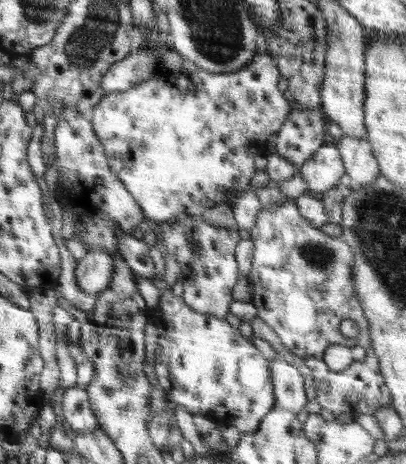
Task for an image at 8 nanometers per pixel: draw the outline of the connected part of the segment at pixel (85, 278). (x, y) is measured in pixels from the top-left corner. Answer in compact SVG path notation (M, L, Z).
M103 248L86 251L76 267L76 285L86 295L98 294L108 288L114 276L114 260Z

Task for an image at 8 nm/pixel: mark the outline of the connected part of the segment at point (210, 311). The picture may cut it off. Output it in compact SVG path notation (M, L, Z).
M181 214L180 221L174 221L172 226L172 229L163 232L161 248L176 256L180 267L178 280L184 286L181 296L183 302L197 312L226 319L233 302L232 290L240 278L235 257L237 244L241 240L238 230L212 226L199 218L199 215L188 214Z

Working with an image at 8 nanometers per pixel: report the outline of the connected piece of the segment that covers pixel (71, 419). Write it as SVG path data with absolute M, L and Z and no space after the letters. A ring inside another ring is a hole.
M70 387L62 396L62 414L72 432L91 432L97 428L97 419L90 409L88 394L84 389Z

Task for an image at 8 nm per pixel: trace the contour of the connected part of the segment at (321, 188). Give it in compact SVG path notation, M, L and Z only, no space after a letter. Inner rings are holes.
M326 142L303 165L300 176L306 181L312 198L321 200L326 190L340 186L345 166L337 145Z

